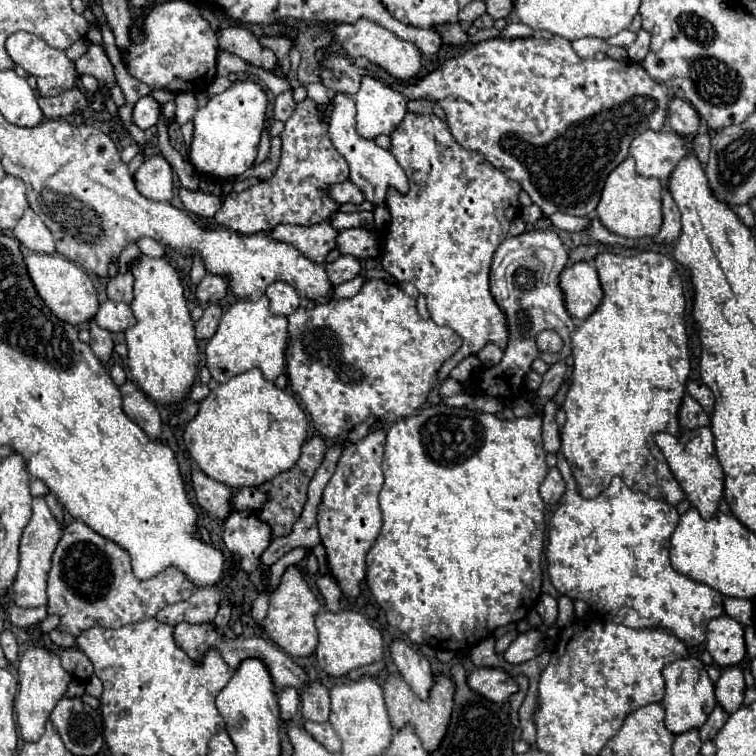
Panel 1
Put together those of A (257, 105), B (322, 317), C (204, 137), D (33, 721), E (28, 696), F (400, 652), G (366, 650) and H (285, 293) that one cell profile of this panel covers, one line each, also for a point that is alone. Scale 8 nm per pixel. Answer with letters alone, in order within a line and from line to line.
A C
B
D E
F
G
H

